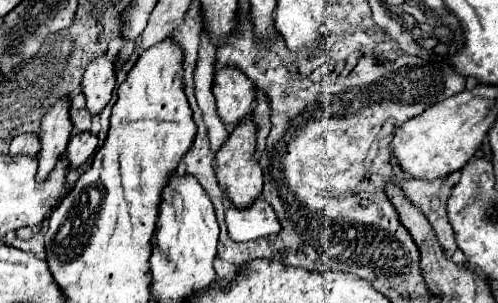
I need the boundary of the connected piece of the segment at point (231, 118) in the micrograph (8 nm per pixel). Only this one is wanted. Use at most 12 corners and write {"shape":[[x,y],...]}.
{"shape":[[236,66],[216,70],[212,94],[228,130],[254,104],[254,84]]}

